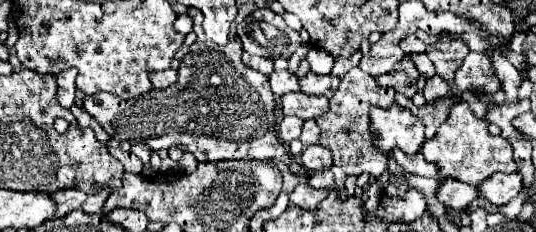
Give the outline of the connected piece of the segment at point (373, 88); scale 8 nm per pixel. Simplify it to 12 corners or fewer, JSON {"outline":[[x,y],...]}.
{"outline":[[361,68],[341,78],[317,118],[319,144],[345,174],[387,170],[373,144],[369,108],[391,108],[395,90]]}

